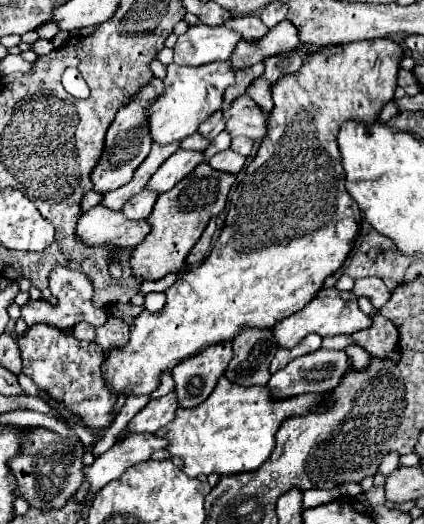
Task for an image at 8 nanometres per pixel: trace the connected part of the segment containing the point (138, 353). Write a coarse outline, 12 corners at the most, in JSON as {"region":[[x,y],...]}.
{"region":[[404,50],[312,52],[210,256],[142,310],[102,378],[162,372],[302,310],[362,214],[342,122],[378,120]]}

